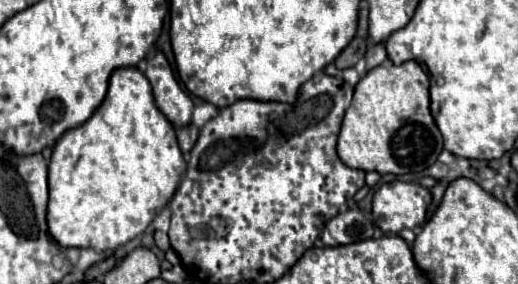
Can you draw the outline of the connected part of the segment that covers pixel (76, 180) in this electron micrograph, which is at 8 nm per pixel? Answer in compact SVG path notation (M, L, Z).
M136 67L114 69L108 79L104 101L82 125L64 131L56 141L48 165L48 229L62 247L92 247L98 253L112 253L132 241L154 221L178 189L186 161L178 147L172 123L154 105L150 81Z

